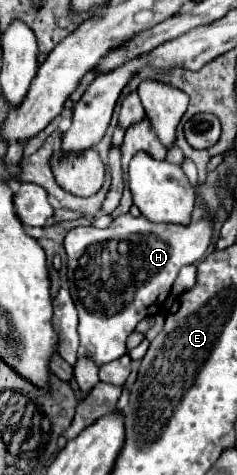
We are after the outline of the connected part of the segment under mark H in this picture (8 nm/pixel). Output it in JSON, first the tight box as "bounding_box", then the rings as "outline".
{"bounding_box":[64,205,214,365],"outline":[[[196,205],[192,223],[186,227],[170,225],[170,223],[150,223],[144,217],[132,217],[130,213],[126,213],[116,217],[112,225],[106,229],[96,229],[96,227],[72,229],[66,235],[64,247],[68,253],[68,275],[72,275],[70,295],[80,315],[78,357],[86,355],[86,357],[92,357],[98,365],[104,365],[126,355],[128,335],[134,331],[138,321],[150,315],[158,315],[162,311],[178,271],[184,265],[198,263],[208,253],[208,247],[212,245],[212,233],[214,233],[214,221],[208,215],[206,205]]]}

